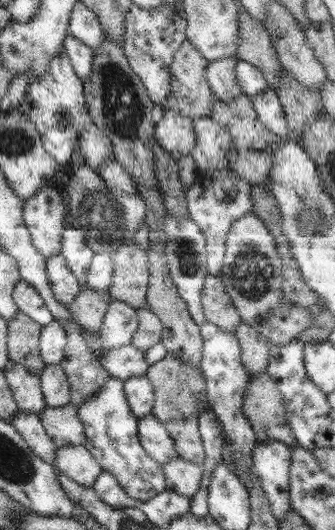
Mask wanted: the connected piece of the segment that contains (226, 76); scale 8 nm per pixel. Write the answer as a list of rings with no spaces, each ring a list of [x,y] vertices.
[[[237,56],[224,57],[210,61],[205,69],[206,79],[213,97],[222,103],[236,99],[241,94],[241,87],[236,79],[236,64],[240,61]]]

